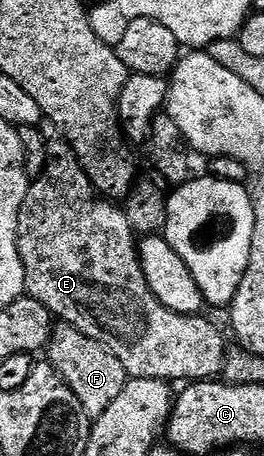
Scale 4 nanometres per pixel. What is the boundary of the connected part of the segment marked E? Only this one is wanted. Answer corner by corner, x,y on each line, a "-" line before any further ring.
51,126
46,129
47,133
47,165
40,176
34,177
30,181
27,197
19,211
19,253
21,262
25,270
25,292
32,296
37,302
41,302
51,311
52,317
58,318
62,323
72,324
81,334
89,334
101,346
108,348
125,366
128,377
140,380
141,378
153,378
154,380
165,380
176,382
211,382
223,371
223,364
227,360
228,341
223,341
223,336
219,333
219,328
211,320
206,320
206,315
190,316
189,314
177,314
169,310
169,306
161,306
149,290
149,282
145,282
145,274
139,265
139,250
137,247
137,233
129,226
129,218
126,211
118,203
112,202
96,192
95,187
89,182
85,170
79,164
71,144
64,136
60,136
58,128

